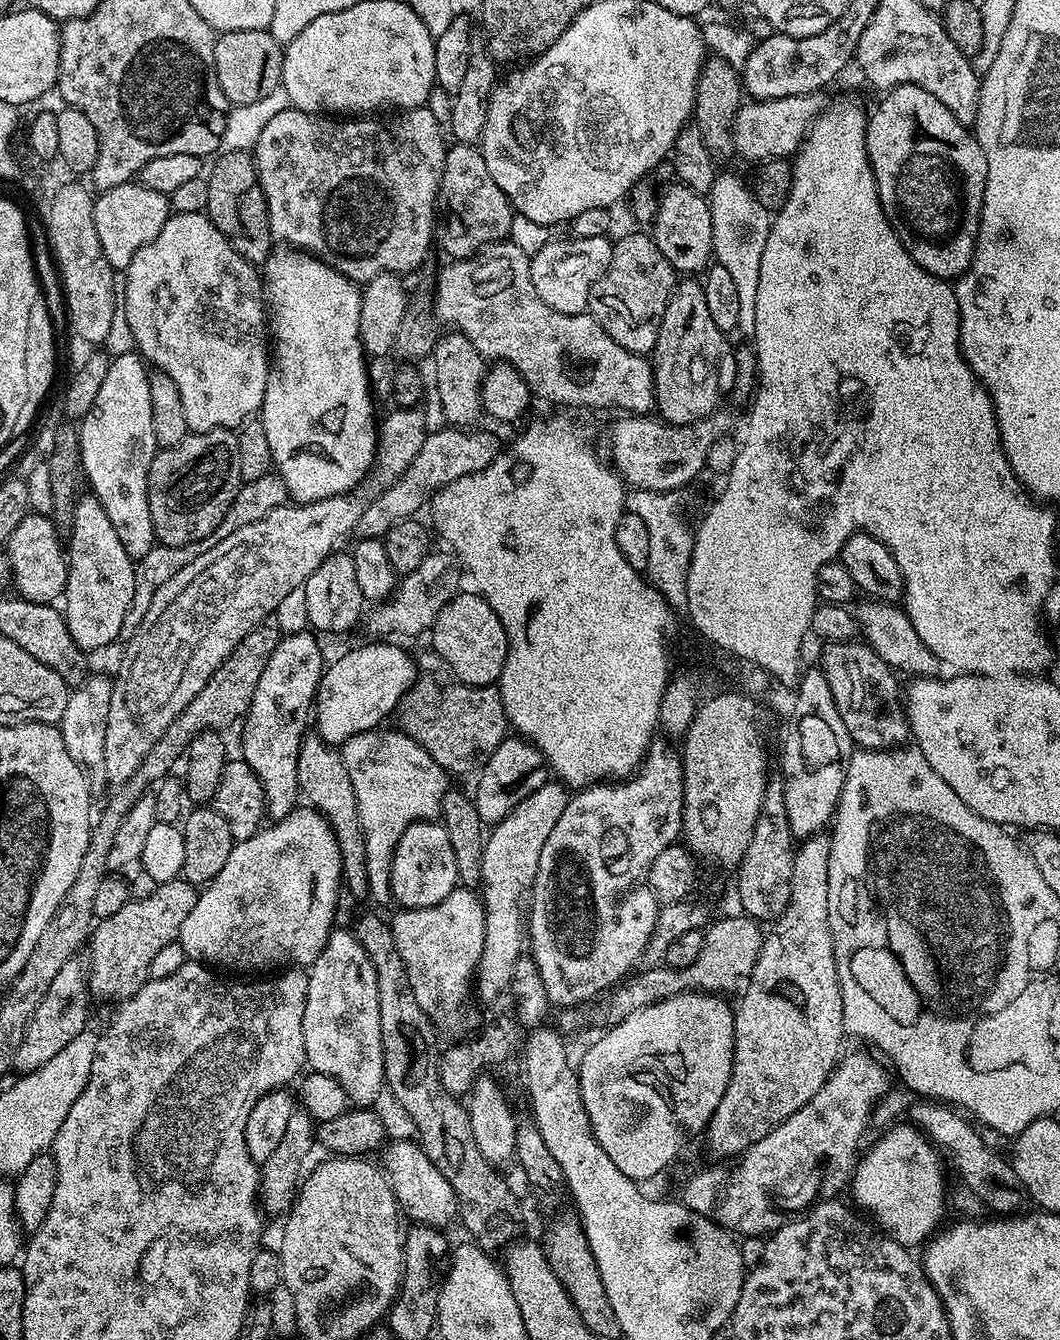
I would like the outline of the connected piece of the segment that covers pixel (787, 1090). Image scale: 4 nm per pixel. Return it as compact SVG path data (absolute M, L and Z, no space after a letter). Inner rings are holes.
M827 835L809 836L803 841L804 844L795 849L792 858L792 897L783 912L777 920L771 925L772 928L767 929L766 935L763 937L760 946L760 957L754 966L754 970L747 977L746 987L743 989L744 997L740 1000L740 1005L735 1005L736 1014L736 1045L734 1046L734 1054L732 1055L732 1073L730 1074L730 1082L726 1086L726 1094L722 1094L722 1102L718 1102L718 1110L714 1110L712 1120L706 1129L706 1137L708 1136L708 1148L716 1156L733 1156L739 1157L754 1142L758 1142L786 1118L790 1118L790 1114L794 1114L794 1110L802 1110L802 1106L806 1106L806 1102L810 1102L810 1098L814 1098L814 1094L818 1094L818 1090L822 1088L825 1081L828 1080L829 1073L832 1072L837 1062L841 1059L840 1039L845 1039L844 1031L844 1011L842 1010L842 990L840 989L840 979L838 978L838 970L836 969L836 959L834 958L834 942L830 934L830 918L828 917L828 863L830 862L830 840Z

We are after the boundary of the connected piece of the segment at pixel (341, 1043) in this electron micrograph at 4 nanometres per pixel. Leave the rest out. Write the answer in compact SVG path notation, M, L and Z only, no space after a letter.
M337 927L322 954L307 969L306 1014L302 1018L304 1034L304 1059L307 1067L321 1072L340 1083L348 1094L349 1101L356 1106L372 1106L386 1088L384 1078L384 1051L382 1050L382 1026L378 1006L378 982L376 967L366 954L362 942L358 942L355 931Z

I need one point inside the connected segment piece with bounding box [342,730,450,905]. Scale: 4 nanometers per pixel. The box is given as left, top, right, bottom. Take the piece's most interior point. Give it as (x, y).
(396, 784)

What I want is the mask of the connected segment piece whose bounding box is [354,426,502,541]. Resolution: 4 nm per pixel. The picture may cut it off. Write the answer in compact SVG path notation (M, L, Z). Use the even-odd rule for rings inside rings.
M448 426L440 431L429 432L422 444L422 449L403 475L395 483L387 485L383 489L384 493L377 500L372 502L370 500L365 505L358 518L358 526L354 533L355 539L357 541L381 539L394 524L403 520L411 520L419 513L416 511L420 508L420 496L426 495L427 497L450 482L457 481L458 478L471 476L493 467L502 452L502 446L490 433L472 431L476 430Z

